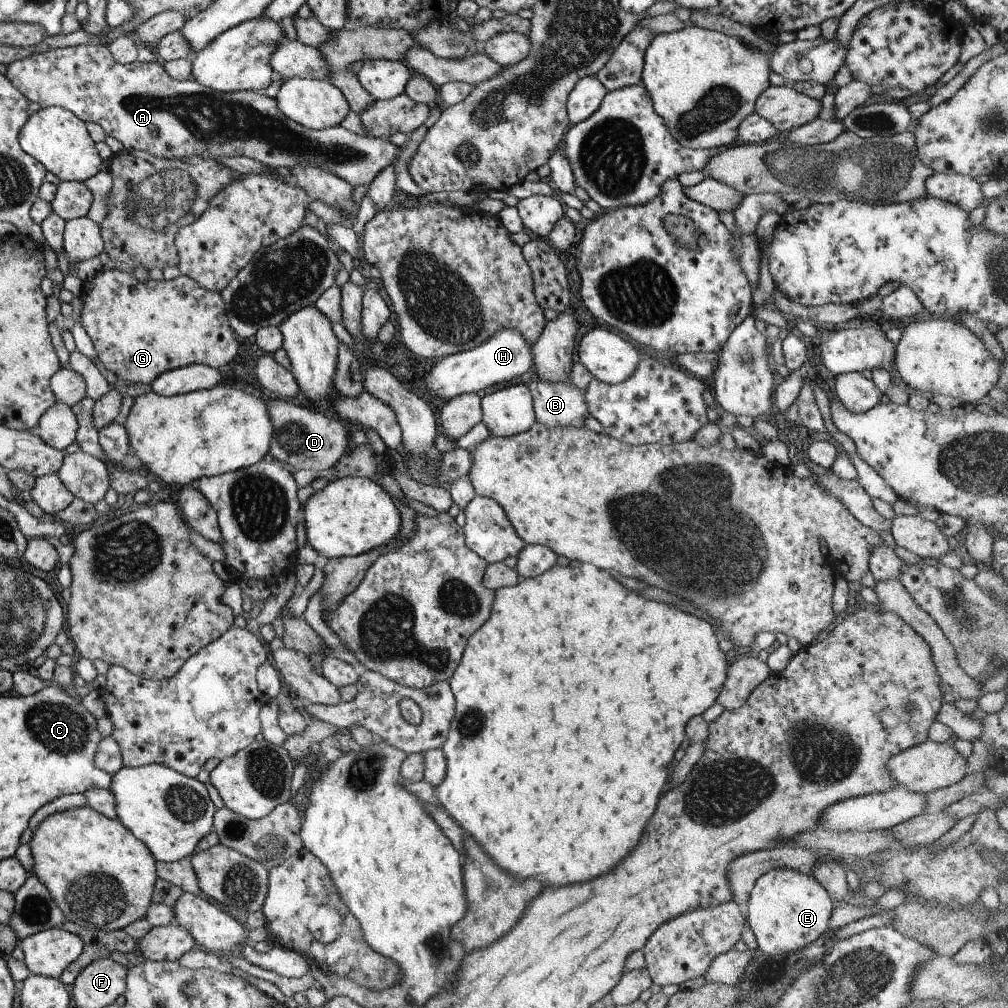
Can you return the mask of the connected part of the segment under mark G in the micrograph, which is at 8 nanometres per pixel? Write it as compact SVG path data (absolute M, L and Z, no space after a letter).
M122 267L100 269L91 280L81 284L79 297L83 303L81 324L98 360L105 369L127 382L150 384L163 372L193 364L218 369L233 362L236 356L238 345L229 327L220 294L200 288L187 276L157 281L147 278L139 282Z

